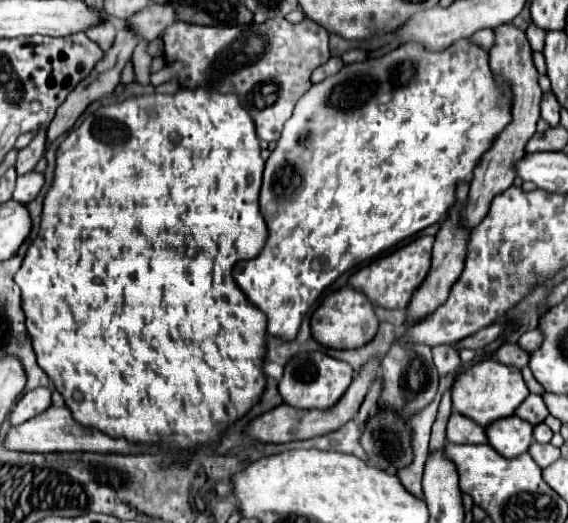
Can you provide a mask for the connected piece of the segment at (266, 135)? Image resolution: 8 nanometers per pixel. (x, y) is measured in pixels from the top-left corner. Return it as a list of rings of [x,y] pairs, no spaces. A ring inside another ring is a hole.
[[[275,17],[267,19],[265,23],[249,23],[239,27],[203,27],[203,25],[191,25],[177,21],[165,29],[163,35],[165,43],[165,67],[157,73],[161,73],[161,81],[167,83],[171,79],[179,81],[179,87],[183,89],[197,89],[207,87],[209,91],[217,93],[233,93],[237,95],[241,107],[251,115],[255,123],[257,137],[263,141],[277,141],[281,135],[281,129],[285,121],[291,117],[295,103],[299,97],[311,87],[311,73],[319,65],[323,65],[329,55],[329,35],[323,27],[313,23],[311,19],[303,19],[299,23],[289,23],[287,19]]]

